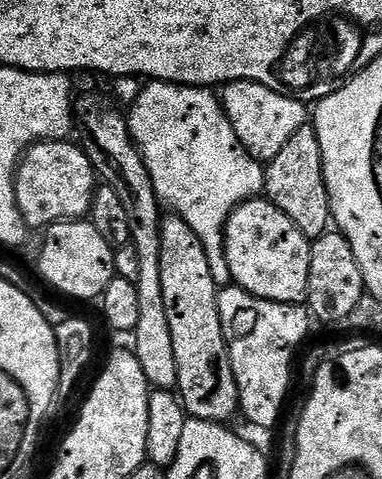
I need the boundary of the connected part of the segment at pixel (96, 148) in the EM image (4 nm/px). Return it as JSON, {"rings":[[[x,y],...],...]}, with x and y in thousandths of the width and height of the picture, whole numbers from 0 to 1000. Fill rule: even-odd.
{"rings":[[[264,192],[225,194],[202,205],[199,253],[212,276],[241,273],[241,294],[220,294],[220,309],[246,342],[246,359],[275,384],[314,407],[340,459],[340,501],[356,532],[366,532],[366,582],[356,589],[356,618],[366,630],[366,668],[346,697],[346,735],[374,770],[395,814],[463,814],[461,739],[450,727],[450,691],[440,685],[440,649],[429,649],[429,597],[419,593],[419,482],[427,430],[398,390],[387,349],[372,319],[351,305],[340,257],[327,242],[288,257],[288,240],[272,236],[272,198]]]}

